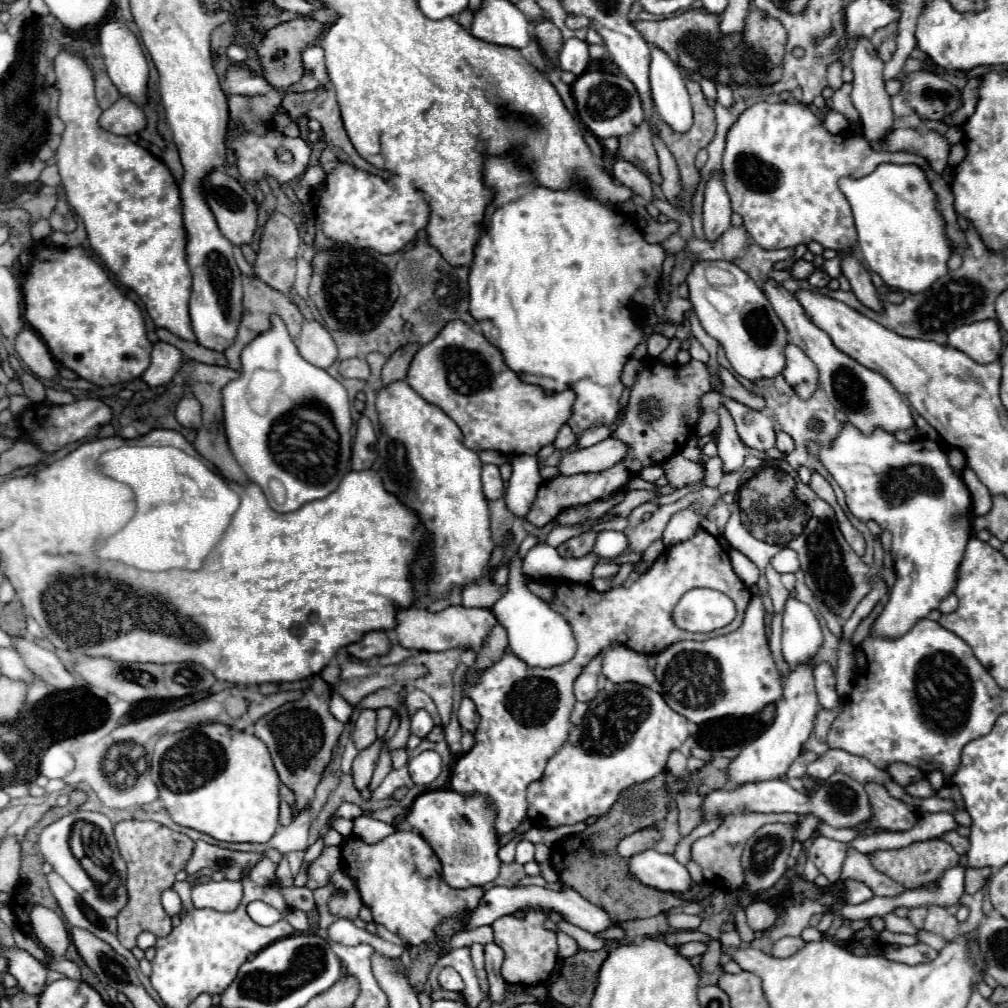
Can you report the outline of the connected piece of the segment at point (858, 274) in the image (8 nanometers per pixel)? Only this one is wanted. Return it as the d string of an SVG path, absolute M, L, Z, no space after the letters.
M846 255L842 259L842 273L848 277L852 293L858 297L858 301L862 305L866 305L868 309L882 313L884 305L880 295L876 293L872 281L870 281L870 273L866 271L866 267L856 259L856 255Z

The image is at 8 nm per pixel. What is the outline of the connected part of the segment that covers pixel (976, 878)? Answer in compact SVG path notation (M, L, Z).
M968 867L966 869L966 893L980 891L986 885L986 881L990 879L990 875L992 875L990 867L984 867L984 869L972 869L972 867Z

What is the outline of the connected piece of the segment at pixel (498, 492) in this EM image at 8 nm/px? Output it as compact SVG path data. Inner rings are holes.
M482 465L482 485L484 485L486 499L500 499L502 497L504 489L494 489L494 487L504 487L496 465Z

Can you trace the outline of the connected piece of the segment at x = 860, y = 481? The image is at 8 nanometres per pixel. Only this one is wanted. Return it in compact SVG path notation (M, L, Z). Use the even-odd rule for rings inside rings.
M844 423L830 445L808 441L806 449L842 487L846 505L856 519L862 523L876 521L884 531L892 533L896 583L872 633L890 639L904 635L918 619L938 609L940 601L956 587L956 571L972 535L972 499L968 487L952 471L946 453L932 439L900 443L892 433L884 433L884 429L874 429L870 435L864 435L854 425ZM930 477L944 479L932 481ZM934 483L940 483L940 489L932 491L930 485ZM956 515L958 519L954 519Z

